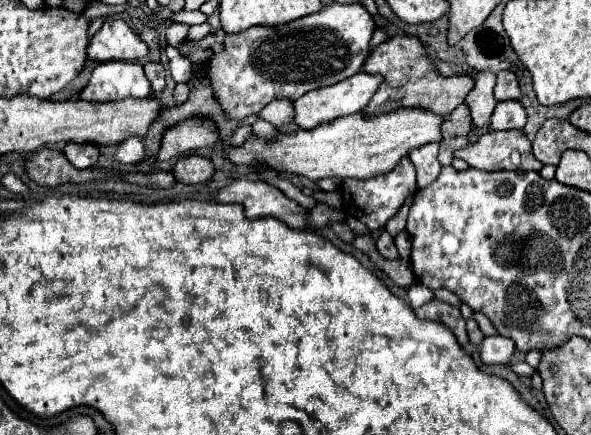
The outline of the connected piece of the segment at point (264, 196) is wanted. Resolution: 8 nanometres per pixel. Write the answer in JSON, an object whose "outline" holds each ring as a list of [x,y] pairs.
{"outline":[[[234,180],[232,184],[220,188],[216,194],[214,194],[214,200],[216,202],[224,202],[224,204],[242,204],[244,206],[244,214],[250,218],[250,220],[256,220],[256,218],[266,218],[266,216],[272,216],[272,218],[278,218],[282,220],[284,224],[288,224],[290,228],[306,228],[306,210],[296,204],[294,200],[286,198],[278,188],[274,188],[272,184],[266,184],[266,182],[260,182],[260,180]]]}

